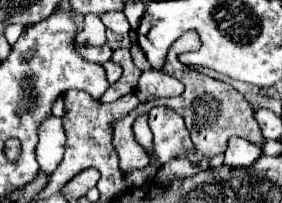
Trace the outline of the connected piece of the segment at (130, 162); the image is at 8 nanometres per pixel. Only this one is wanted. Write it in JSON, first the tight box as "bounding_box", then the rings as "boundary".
{"bounding_box":[114,109,146,175],"boundary":[[[134,109],[130,115],[122,117],[118,123],[114,123],[114,149],[118,151],[120,157],[120,171],[122,175],[128,175],[132,169],[142,169],[146,163],[144,157],[144,147],[136,143],[134,133],[132,133],[132,123],[140,113]]]}

